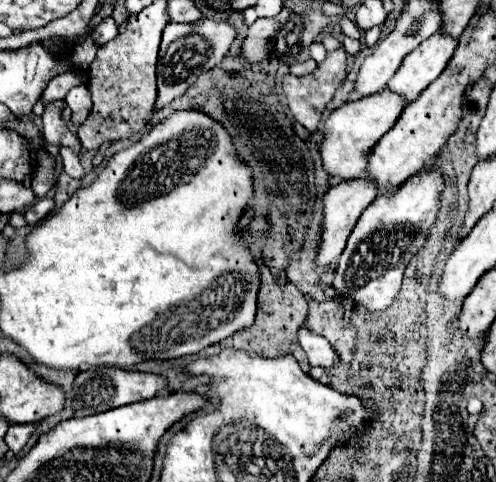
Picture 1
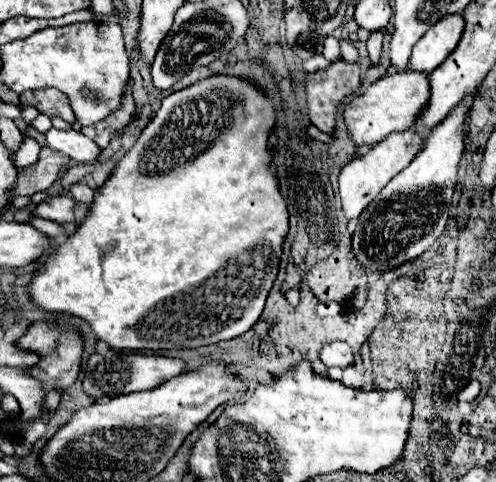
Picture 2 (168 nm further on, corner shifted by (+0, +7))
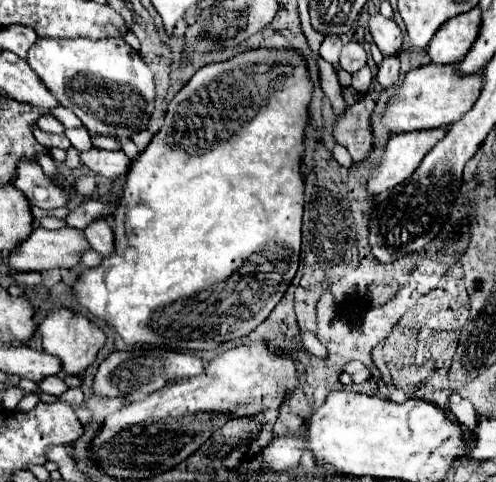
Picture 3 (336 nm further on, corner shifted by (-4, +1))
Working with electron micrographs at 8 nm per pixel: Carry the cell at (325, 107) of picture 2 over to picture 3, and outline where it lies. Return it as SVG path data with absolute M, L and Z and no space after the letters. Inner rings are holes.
M362 95L354 105L348 105L342 115L336 117L334 123L334 139L348 149L354 163L362 161L372 147L372 131L370 131L370 113L374 109L372 97Z

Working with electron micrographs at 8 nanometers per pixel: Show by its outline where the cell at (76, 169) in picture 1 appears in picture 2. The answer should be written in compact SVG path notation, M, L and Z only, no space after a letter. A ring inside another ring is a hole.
M76 183L76 185L72 185L70 195L72 195L72 197L76 199L76 203L84 209L84 215L88 215L90 209L92 209L92 203L94 203L94 191L92 191L90 187L82 185L82 183Z

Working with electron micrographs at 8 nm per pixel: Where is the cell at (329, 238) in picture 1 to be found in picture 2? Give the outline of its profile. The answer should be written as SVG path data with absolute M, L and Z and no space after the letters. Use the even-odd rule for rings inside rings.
M408 129L408 131L400 131L400 133L390 133L384 141L376 143L368 153L354 157L340 171L340 179L338 179L342 209L344 209L346 217L348 219L358 217L364 211L364 207L380 193L380 189L416 157L416 153L422 149L422 145L424 145L424 139L418 133L414 133L412 129Z

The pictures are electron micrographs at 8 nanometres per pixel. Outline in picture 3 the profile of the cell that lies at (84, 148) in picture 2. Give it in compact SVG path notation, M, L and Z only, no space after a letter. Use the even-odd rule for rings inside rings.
M92 147L90 151L82 151L80 161L94 173L104 175L108 179L114 179L114 177L126 173L130 167L130 161L124 155L124 151L106 151L106 149L98 149L98 147Z

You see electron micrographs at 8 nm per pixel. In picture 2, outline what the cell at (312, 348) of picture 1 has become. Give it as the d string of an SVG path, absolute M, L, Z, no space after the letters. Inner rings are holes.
M336 341L336 343L330 343L326 347L322 347L320 351L320 361L326 365L326 367L348 367L354 363L354 353L352 349L348 347L348 343L342 343L342 341Z

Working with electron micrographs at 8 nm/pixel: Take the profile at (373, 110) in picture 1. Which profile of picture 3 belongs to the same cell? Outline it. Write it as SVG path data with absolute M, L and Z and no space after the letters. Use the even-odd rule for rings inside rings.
M430 63L410 71L400 83L398 91L388 99L388 105L382 115L382 123L390 129L390 133L448 127L448 123L460 119L460 115L464 115L464 111L472 107L476 91L480 91L480 75L472 75L472 79L460 79L454 69L456 65L436 67Z

